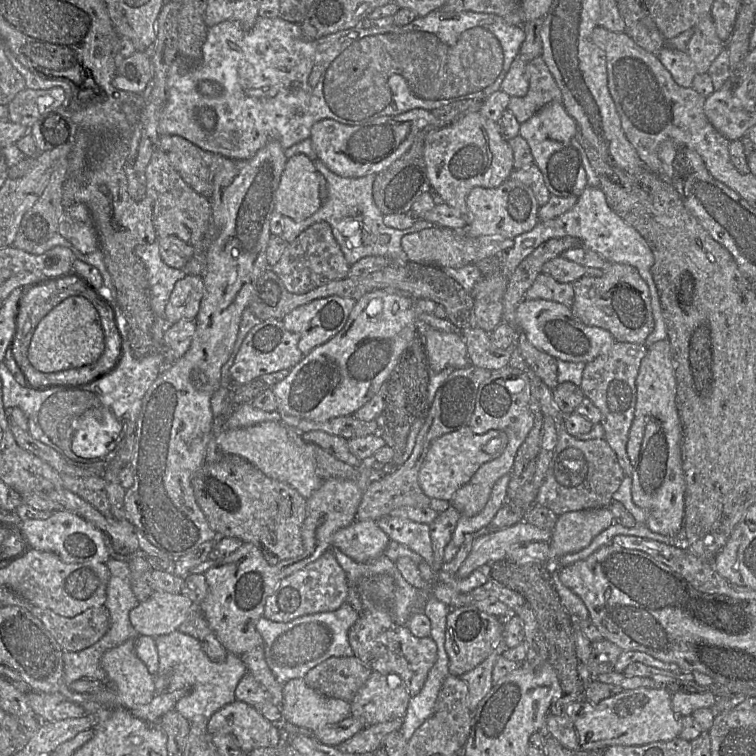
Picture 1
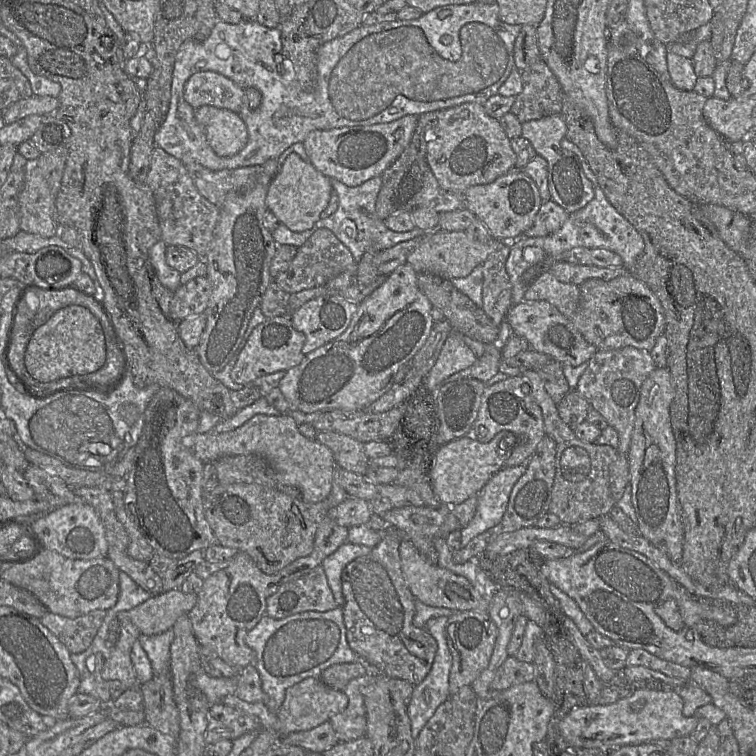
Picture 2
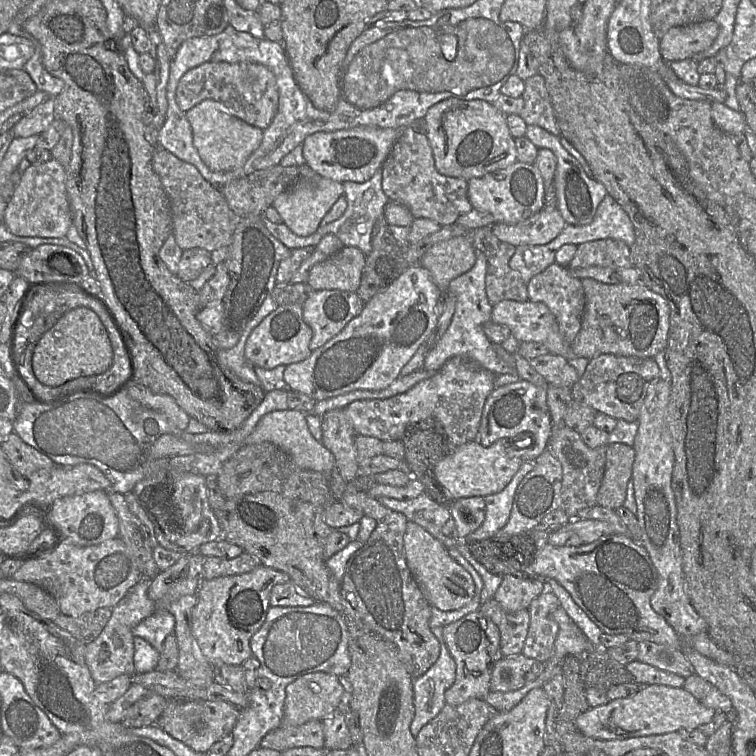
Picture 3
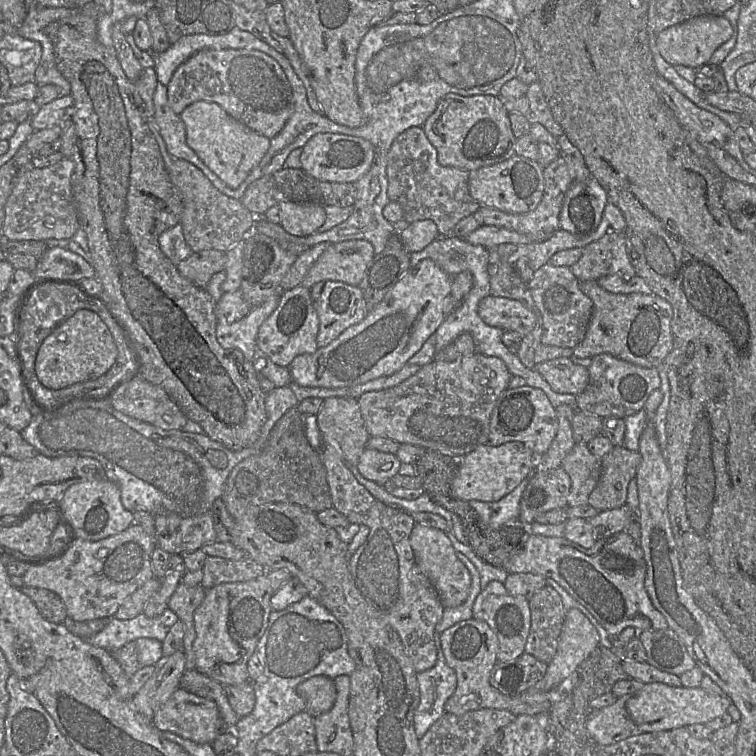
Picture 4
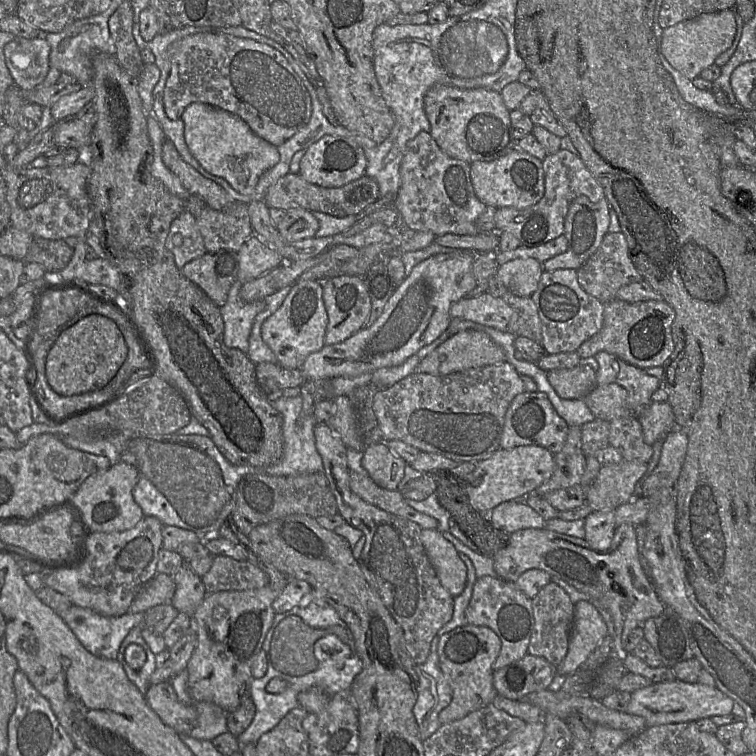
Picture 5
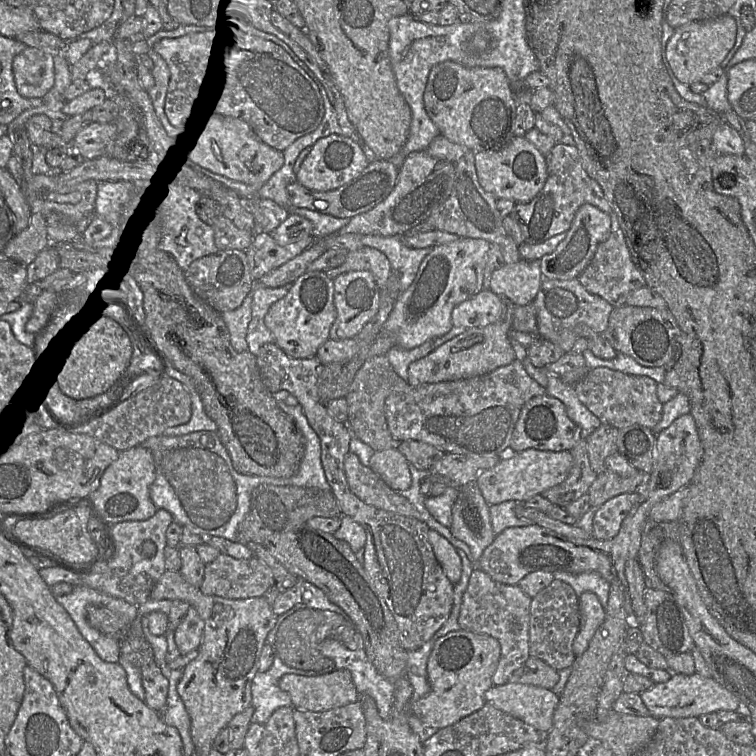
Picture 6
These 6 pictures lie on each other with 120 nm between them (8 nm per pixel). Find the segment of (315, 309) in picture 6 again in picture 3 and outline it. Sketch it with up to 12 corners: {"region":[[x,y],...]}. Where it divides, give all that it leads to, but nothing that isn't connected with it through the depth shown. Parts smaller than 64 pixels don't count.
{"region":[[281,305],[253,329],[245,358],[264,369],[312,352],[302,305]]}

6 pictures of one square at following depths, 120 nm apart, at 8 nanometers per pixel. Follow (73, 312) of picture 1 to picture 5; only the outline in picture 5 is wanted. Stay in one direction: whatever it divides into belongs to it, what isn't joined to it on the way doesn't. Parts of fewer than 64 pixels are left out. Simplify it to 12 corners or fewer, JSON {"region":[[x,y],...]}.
{"region":[[91,314],[46,358],[59,395],[95,391],[126,357],[118,326]]}

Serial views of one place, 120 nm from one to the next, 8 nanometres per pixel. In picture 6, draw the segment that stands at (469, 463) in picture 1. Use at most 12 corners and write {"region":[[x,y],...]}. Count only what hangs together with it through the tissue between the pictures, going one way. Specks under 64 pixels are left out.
{"region":[[570,451],[509,452],[475,480],[488,505],[562,483]]}

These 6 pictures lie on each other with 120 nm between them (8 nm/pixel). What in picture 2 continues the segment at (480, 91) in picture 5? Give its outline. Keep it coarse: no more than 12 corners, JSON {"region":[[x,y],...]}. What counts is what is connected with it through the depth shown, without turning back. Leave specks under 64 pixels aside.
{"region":[[483,104],[438,111],[426,161],[464,193],[515,167],[511,139]]}

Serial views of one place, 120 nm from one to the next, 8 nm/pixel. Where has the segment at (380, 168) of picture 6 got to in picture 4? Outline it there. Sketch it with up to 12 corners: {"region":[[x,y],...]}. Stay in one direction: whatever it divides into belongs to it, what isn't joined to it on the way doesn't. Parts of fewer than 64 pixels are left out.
{"region":[[282,168],[249,184],[240,201],[255,217],[286,201],[353,206],[352,182]]}

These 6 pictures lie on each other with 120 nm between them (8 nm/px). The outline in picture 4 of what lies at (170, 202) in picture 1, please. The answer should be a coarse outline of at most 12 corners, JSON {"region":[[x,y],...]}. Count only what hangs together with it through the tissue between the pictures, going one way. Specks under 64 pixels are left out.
{"region":[[191,162],[166,171],[193,252],[226,252],[255,228],[240,200]]}

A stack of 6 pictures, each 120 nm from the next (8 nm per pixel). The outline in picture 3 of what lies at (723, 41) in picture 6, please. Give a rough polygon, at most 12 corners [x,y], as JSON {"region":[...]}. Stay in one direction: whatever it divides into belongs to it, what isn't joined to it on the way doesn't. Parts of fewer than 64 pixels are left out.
{"region":[[714,19],[672,27],[660,39],[666,62],[692,58],[718,34]]}

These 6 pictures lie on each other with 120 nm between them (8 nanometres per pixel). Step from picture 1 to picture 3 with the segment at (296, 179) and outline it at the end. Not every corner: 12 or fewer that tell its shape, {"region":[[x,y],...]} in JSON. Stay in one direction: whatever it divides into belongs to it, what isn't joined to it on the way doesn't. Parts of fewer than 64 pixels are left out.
{"region":[[307,164],[272,206],[293,233],[318,229],[342,182]]}

